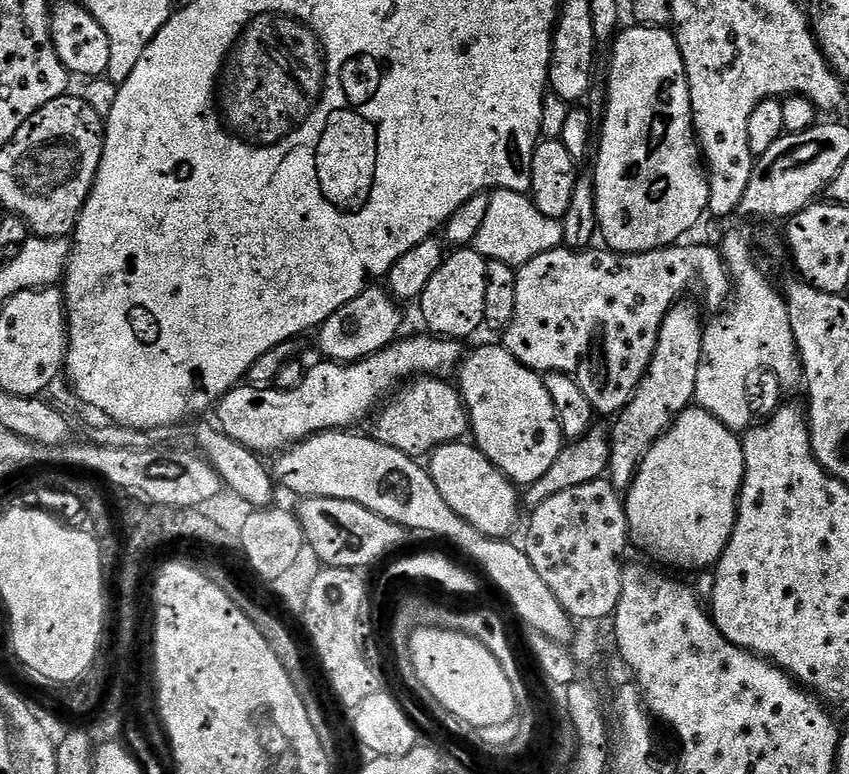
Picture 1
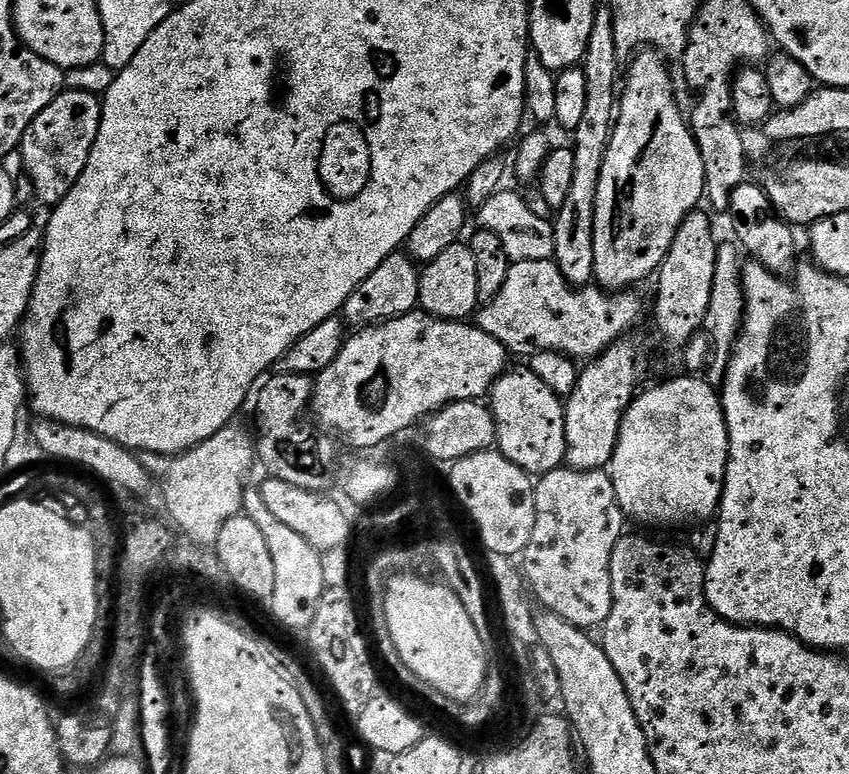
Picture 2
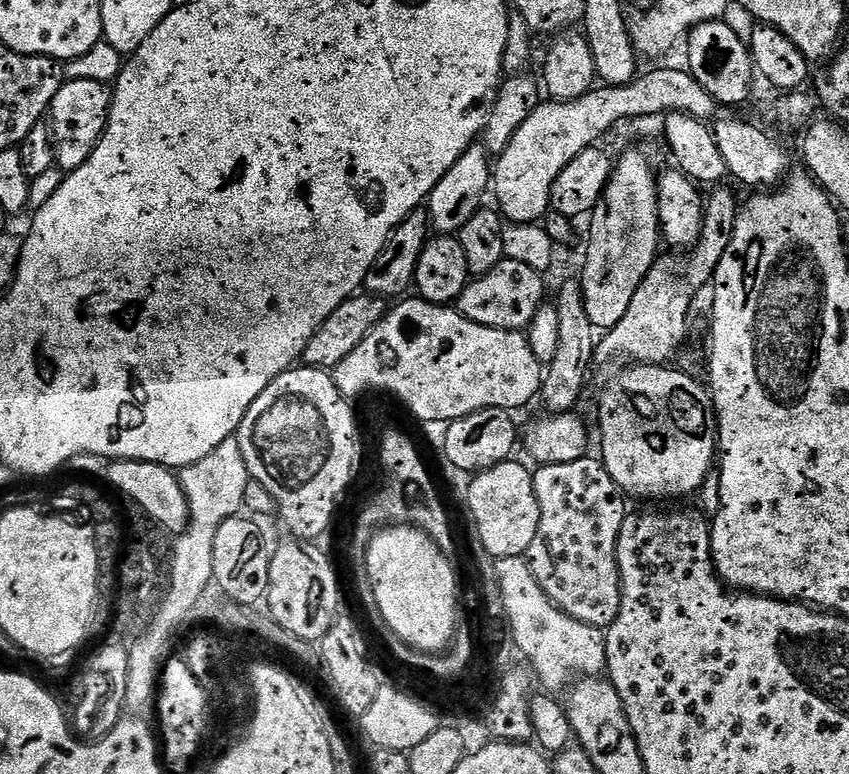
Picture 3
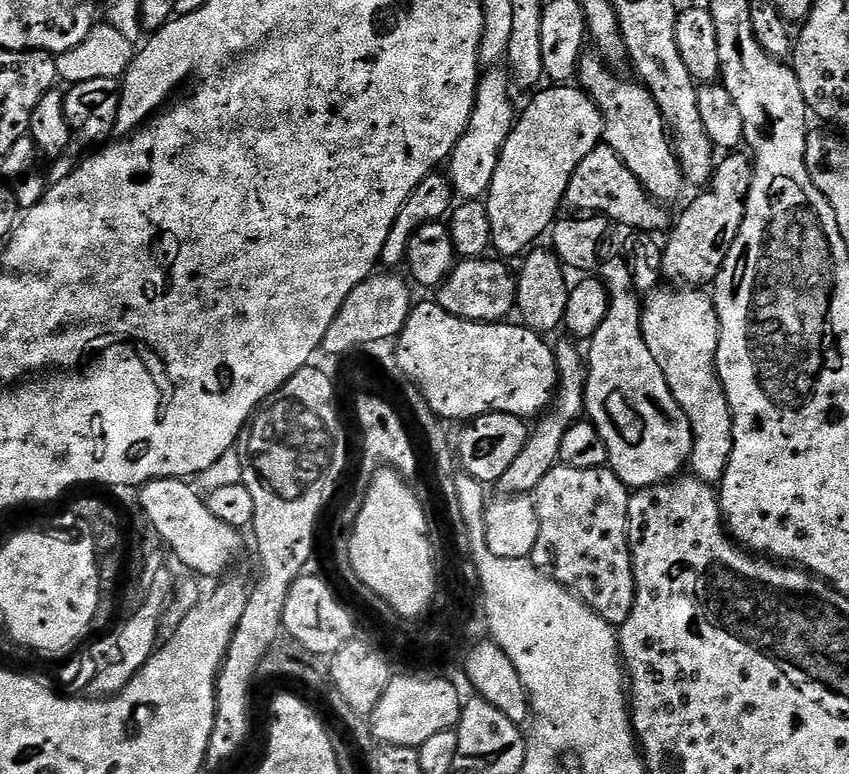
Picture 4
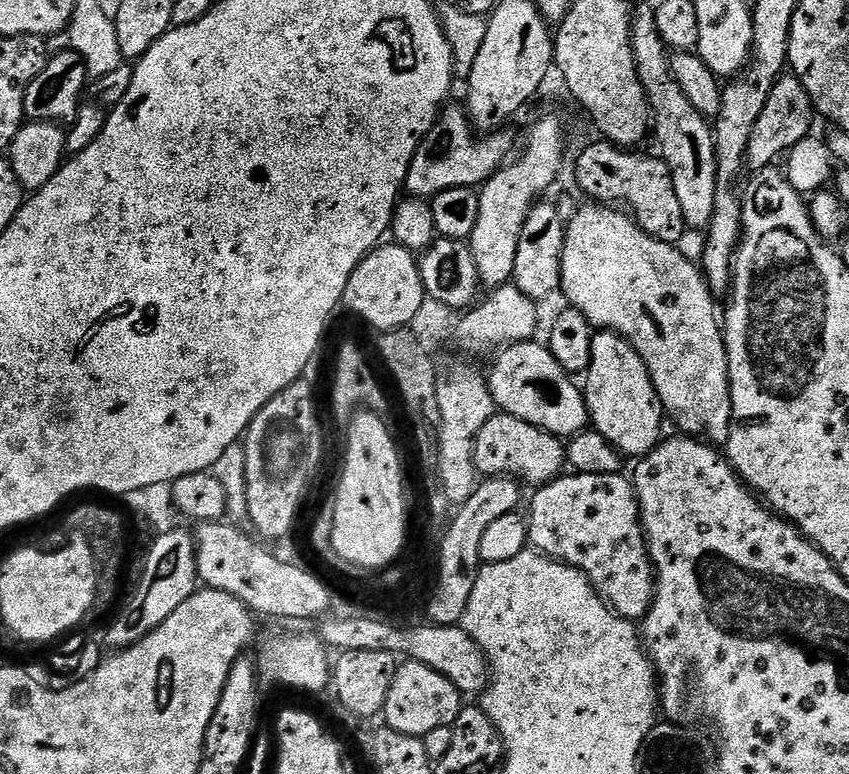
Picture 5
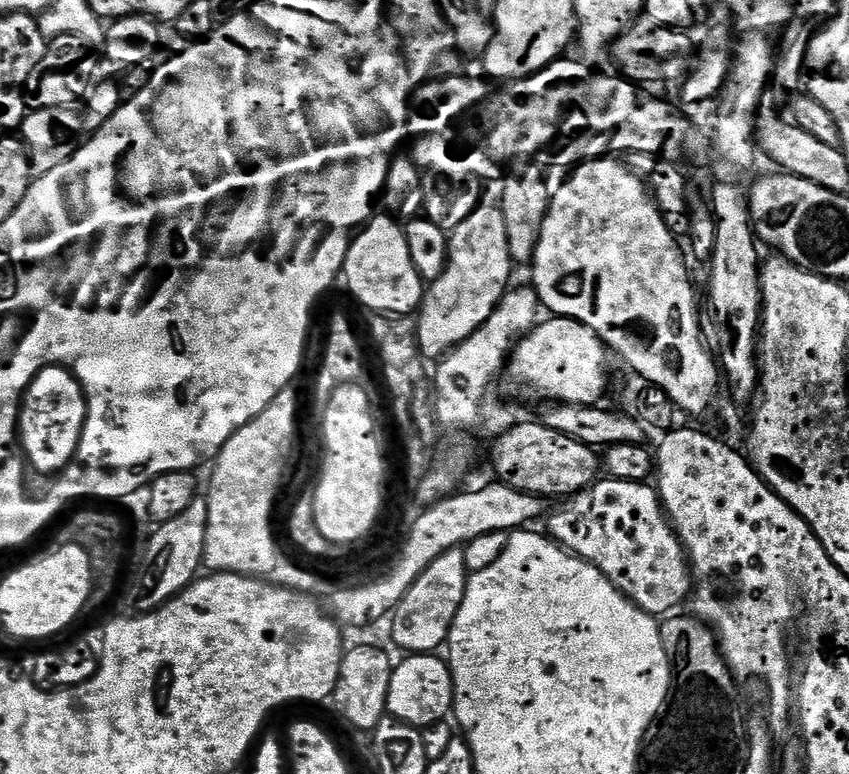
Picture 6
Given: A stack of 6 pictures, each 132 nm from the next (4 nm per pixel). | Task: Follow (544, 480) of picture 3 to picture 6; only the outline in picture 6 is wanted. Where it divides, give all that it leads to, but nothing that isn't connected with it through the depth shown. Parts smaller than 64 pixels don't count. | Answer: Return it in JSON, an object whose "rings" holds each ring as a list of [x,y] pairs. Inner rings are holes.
{"rings":[[[601,478],[586,492],[580,492],[571,501],[564,502],[560,509],[549,515],[546,532],[562,548],[590,562],[616,589],[654,617],[664,618],[675,613],[680,603],[687,601],[694,591],[694,581],[686,549],[672,528],[660,497],[653,485],[648,482],[626,482]]]}

